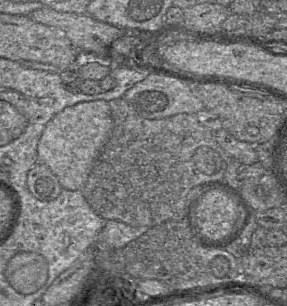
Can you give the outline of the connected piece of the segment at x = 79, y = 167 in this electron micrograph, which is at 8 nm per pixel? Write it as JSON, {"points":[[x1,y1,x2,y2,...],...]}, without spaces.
{"points":[[107,101,78,103,55,115,38,143,38,162,47,165,63,189,82,191,94,164,111,136,113,119]]}

